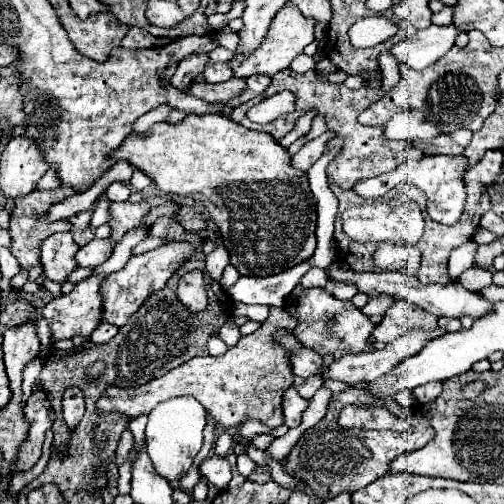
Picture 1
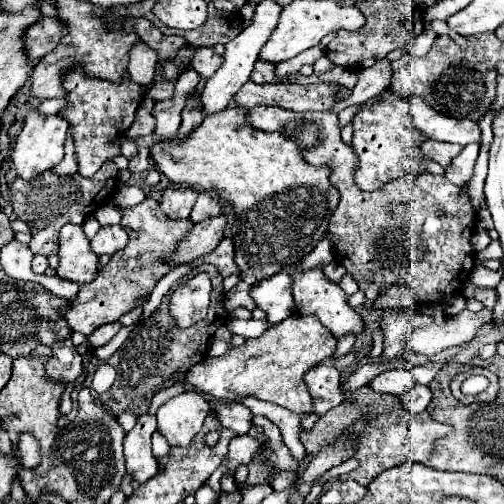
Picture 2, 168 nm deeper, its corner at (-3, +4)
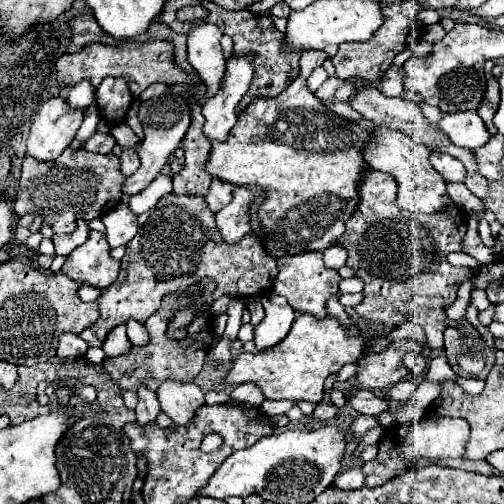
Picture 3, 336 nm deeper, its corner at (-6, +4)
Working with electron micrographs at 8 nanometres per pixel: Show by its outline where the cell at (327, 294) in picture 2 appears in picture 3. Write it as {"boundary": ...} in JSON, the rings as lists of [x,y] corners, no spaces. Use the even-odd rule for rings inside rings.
{"boundary":[[[302,252],[292,256],[282,256],[278,260],[278,278],[274,282],[274,292],[284,296],[288,304],[298,312],[314,314],[316,318],[326,316],[326,300],[338,292],[340,274],[336,270],[328,270],[322,262],[322,252]]]}

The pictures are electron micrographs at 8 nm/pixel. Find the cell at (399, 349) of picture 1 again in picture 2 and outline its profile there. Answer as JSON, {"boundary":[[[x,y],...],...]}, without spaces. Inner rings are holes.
{"boundary":[[[487,308],[477,314],[463,310],[457,316],[453,316],[451,320],[443,320],[441,324],[433,322],[429,326],[417,328],[411,332],[409,340],[405,342],[405,350],[401,356],[407,356],[411,352],[433,356],[445,348],[463,344],[477,334],[477,328],[485,320],[489,320],[489,316],[491,316],[491,310],[487,310]]]}

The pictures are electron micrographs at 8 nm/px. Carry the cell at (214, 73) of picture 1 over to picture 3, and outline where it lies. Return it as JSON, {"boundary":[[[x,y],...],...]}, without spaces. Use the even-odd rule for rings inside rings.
{"boundary":[[[194,24],[188,36],[188,62],[198,72],[198,76],[206,82],[206,98],[216,96],[218,82],[226,70],[226,58],[220,48],[220,36],[216,24]]]}

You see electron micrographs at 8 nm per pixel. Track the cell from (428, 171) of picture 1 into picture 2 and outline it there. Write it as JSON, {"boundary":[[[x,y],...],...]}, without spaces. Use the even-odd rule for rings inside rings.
{"boundary":[[[479,142],[469,144],[461,150],[459,156],[453,158],[453,162],[445,168],[445,178],[453,184],[465,184],[469,182],[471,174],[473,174],[473,166],[477,160],[477,152],[479,152]]]}

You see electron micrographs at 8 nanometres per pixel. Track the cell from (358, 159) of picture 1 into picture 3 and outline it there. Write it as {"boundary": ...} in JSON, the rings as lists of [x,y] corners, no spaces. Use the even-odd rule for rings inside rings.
{"boundary":[[[372,126],[372,142],[364,150],[364,158],[372,170],[386,172],[398,182],[402,190],[402,206],[408,206],[404,210],[434,214],[446,210],[444,196],[448,196],[448,192],[442,176],[434,168],[430,168],[428,156],[430,156],[428,148],[416,144],[414,140],[404,136],[404,132],[392,132],[390,128],[380,128],[380,126]]]}

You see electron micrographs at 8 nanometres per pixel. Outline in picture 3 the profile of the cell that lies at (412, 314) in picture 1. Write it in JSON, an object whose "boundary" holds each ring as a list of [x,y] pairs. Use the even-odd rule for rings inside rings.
{"boundary":[[[402,340],[400,348],[386,348],[384,352],[364,356],[358,360],[356,380],[368,390],[388,390],[392,384],[408,376],[404,356],[408,352],[420,352],[420,344]]]}

